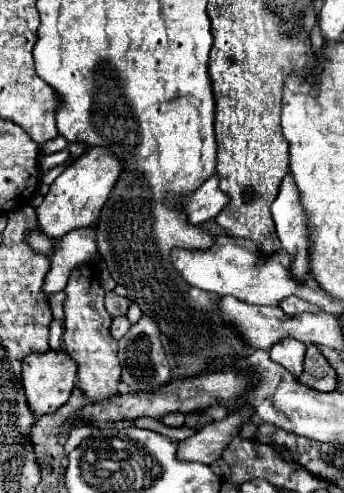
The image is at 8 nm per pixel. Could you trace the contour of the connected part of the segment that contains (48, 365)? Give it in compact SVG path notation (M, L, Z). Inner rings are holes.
M50 349L46 353L30 353L24 357L22 383L24 383L26 397L28 397L28 405L38 417L44 413L54 413L58 407L62 407L68 401L68 397L74 389L76 369L78 369L78 363L72 361L72 357L64 351Z

